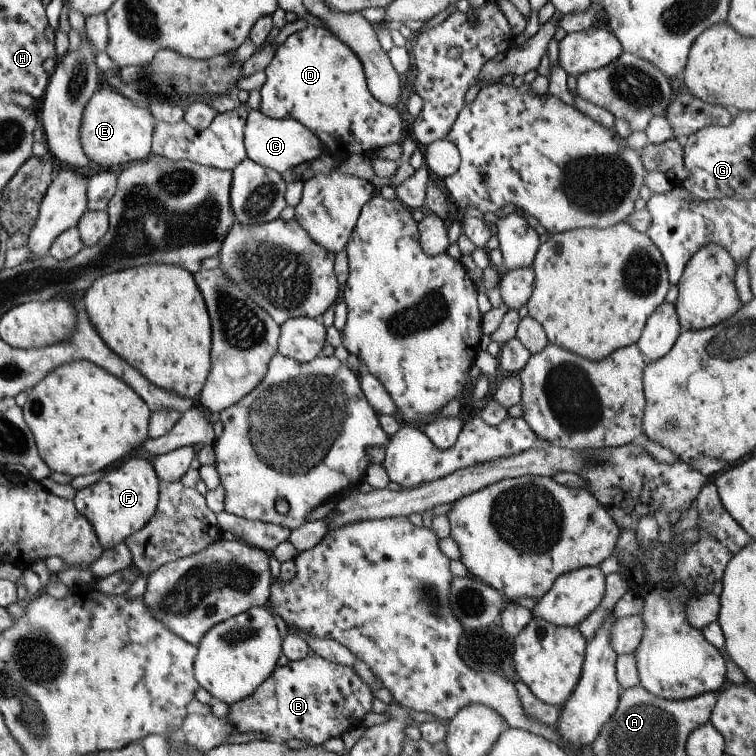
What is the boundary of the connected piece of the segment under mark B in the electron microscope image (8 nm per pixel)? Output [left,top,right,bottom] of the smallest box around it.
[225,655,373,746]

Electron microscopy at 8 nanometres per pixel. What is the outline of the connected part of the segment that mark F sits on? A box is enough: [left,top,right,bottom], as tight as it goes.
[72,454,159,550]

